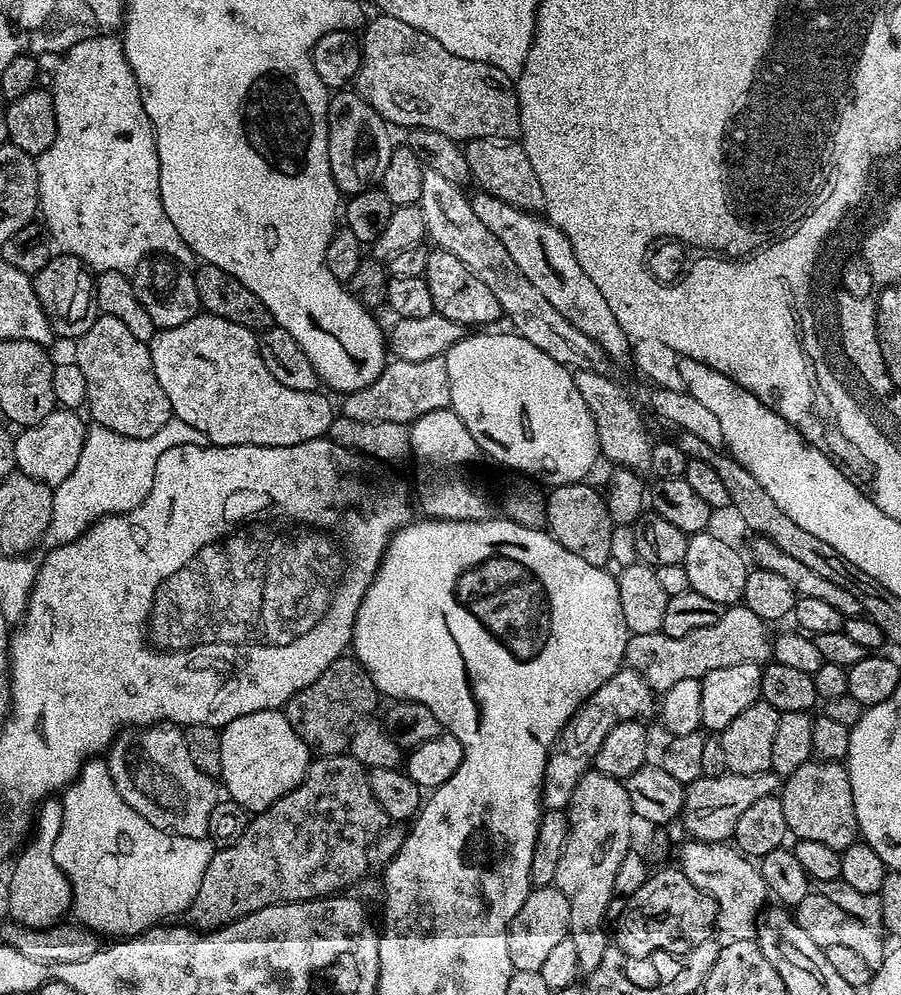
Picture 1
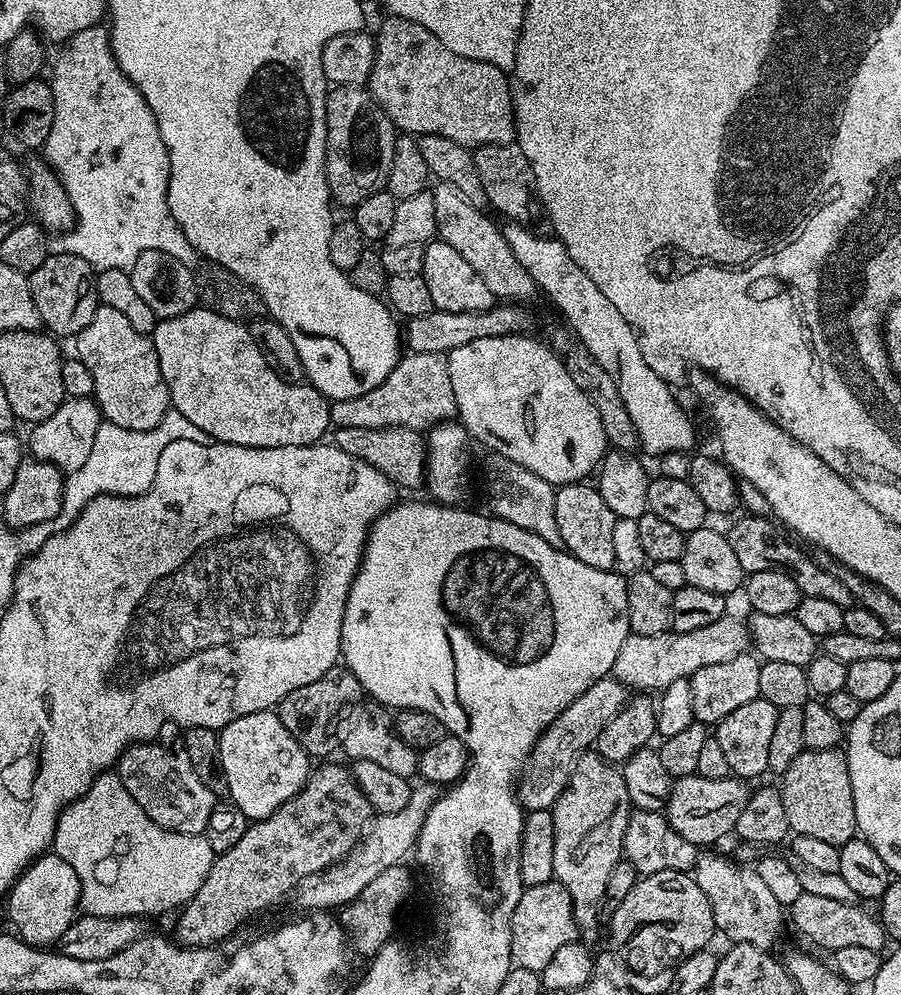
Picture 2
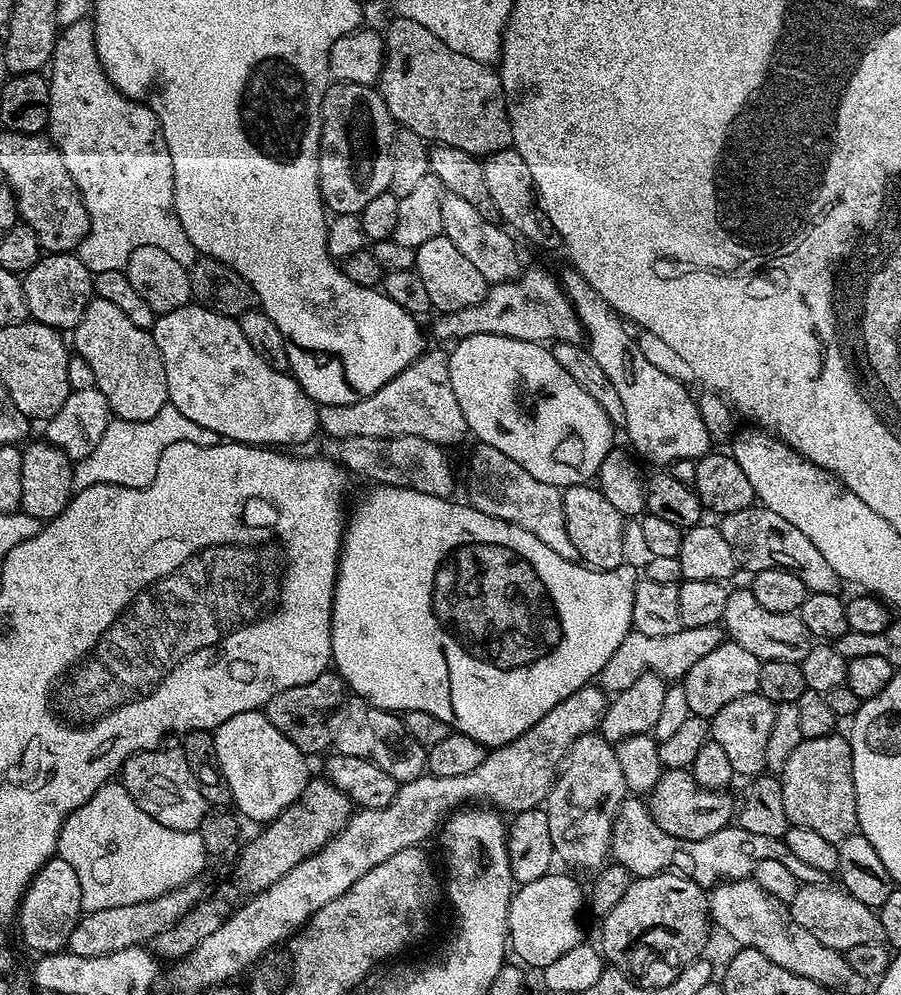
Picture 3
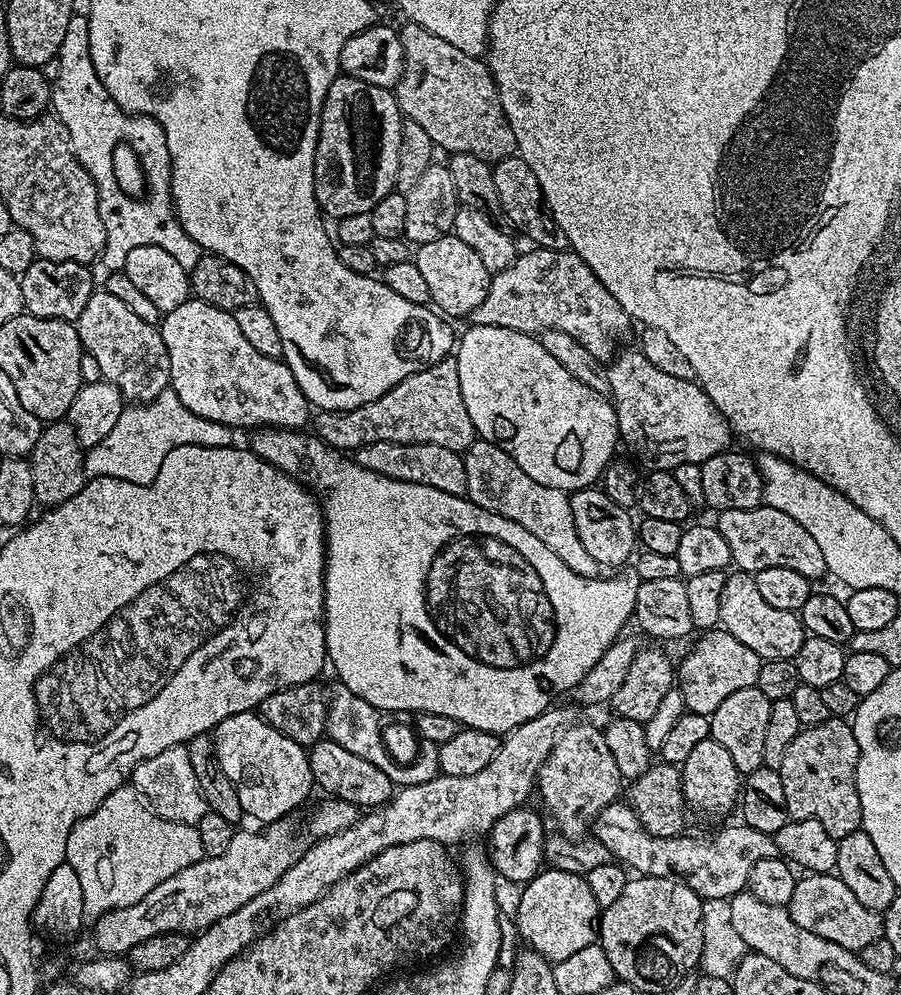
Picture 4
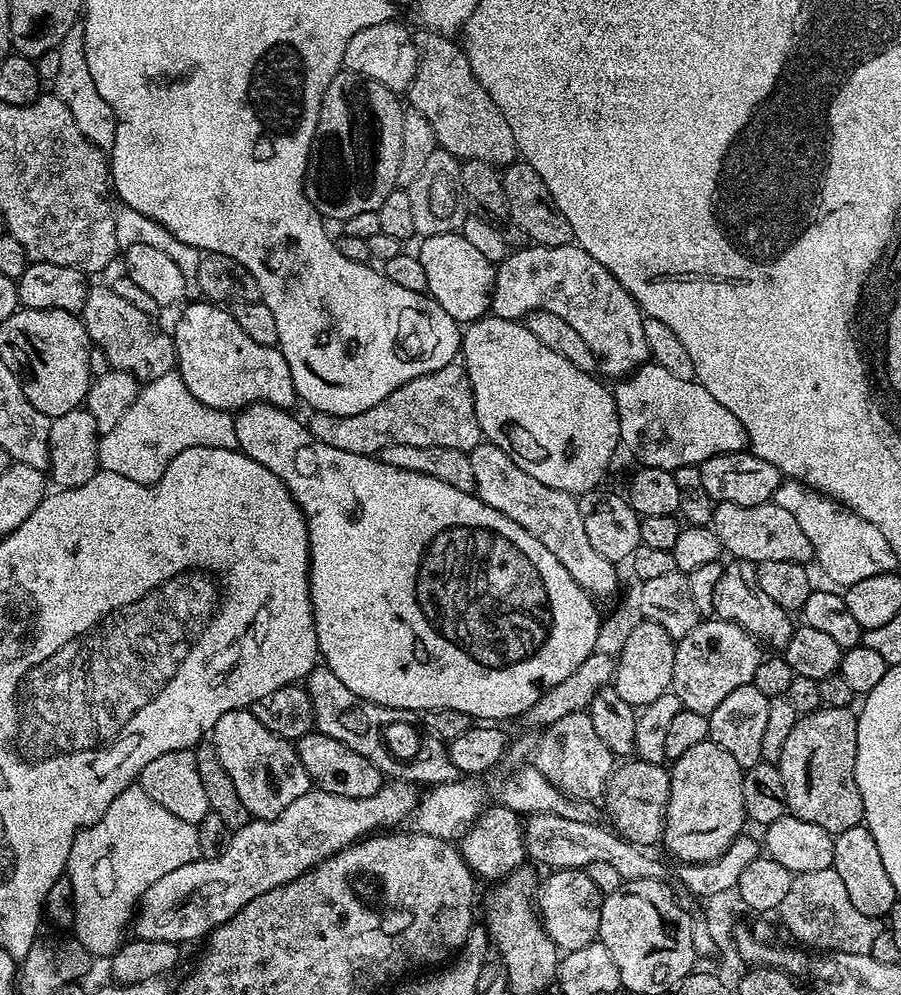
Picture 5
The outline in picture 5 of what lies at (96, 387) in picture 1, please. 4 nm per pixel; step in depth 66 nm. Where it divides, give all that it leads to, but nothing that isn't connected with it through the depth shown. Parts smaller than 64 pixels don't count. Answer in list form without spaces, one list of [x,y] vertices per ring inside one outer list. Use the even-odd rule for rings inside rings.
[[[110,286],[89,287],[82,309],[88,339],[106,354],[109,365],[117,372],[129,372],[137,382],[162,378],[176,368],[176,343],[171,335],[155,324],[153,317],[120,298]]]

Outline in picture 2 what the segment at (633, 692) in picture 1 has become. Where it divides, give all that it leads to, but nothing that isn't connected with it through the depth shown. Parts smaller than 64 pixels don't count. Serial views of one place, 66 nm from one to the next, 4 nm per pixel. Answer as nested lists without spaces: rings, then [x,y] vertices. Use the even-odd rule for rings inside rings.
[[[613,678],[599,680],[594,682],[594,686],[590,686],[590,690],[586,690],[586,694],[574,698],[574,702],[570,706],[566,706],[566,710],[562,710],[562,714],[558,714],[558,718],[554,718],[554,722],[540,735],[538,742],[532,748],[532,752],[528,756],[528,763],[524,765],[522,779],[518,784],[518,799],[525,813],[549,810],[556,803],[556,799],[570,782],[572,772],[576,768],[577,758],[595,745],[598,734],[602,734],[602,730],[606,730],[610,718],[614,718],[614,714],[618,714],[624,707],[626,703],[624,693],[626,693],[626,688],[619,681]]]

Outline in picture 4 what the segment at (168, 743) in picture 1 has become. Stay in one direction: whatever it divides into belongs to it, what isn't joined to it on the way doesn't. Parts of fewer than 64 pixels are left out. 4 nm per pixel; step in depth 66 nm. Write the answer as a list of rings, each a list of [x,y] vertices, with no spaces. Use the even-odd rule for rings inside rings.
[[[176,744],[169,750],[156,754],[154,758],[144,760],[132,772],[130,782],[152,811],[167,821],[196,825],[207,812],[207,804],[198,786],[197,775],[190,765],[187,745]]]

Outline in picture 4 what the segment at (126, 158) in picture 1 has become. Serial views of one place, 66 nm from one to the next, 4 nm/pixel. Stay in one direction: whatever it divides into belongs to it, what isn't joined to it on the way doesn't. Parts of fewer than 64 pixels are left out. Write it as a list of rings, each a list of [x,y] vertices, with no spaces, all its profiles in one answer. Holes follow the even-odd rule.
[[[74,14],[66,26],[66,34],[62,38],[60,53],[54,61],[56,68],[56,80],[51,81],[52,103],[51,111],[57,120],[62,122],[65,132],[68,133],[68,142],[72,146],[72,153],[76,160],[92,175],[92,180],[96,183],[98,198],[100,199],[100,213],[102,214],[102,226],[106,226],[106,238],[108,244],[102,253],[102,264],[108,270],[123,269],[126,262],[126,254],[130,250],[135,250],[138,246],[162,246],[166,254],[174,257],[183,268],[192,269],[198,262],[202,250],[190,234],[180,224],[180,219],[176,217],[176,210],[172,198],[172,155],[168,149],[168,139],[162,130],[162,126],[149,116],[138,116],[123,112],[118,106],[118,102],[112,100],[112,95],[102,86],[102,78],[98,78],[98,70],[94,70],[94,62],[90,58],[90,26],[87,15]],[[125,140],[130,147],[136,151],[136,156],[145,164],[144,172],[148,175],[148,197],[145,200],[135,200],[132,196],[127,196],[120,189],[120,184],[116,181],[116,147]]]

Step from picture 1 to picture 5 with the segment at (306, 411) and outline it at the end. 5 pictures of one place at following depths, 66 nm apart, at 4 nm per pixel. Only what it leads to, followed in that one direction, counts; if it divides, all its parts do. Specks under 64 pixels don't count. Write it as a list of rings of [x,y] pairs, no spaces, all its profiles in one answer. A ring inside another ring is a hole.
[[[216,302],[192,304],[176,320],[176,332],[171,333],[176,343],[176,368],[186,382],[186,390],[211,408],[232,412],[248,404],[273,404],[291,409],[298,397],[290,366],[279,347],[262,346],[254,342],[232,317],[227,307]]]

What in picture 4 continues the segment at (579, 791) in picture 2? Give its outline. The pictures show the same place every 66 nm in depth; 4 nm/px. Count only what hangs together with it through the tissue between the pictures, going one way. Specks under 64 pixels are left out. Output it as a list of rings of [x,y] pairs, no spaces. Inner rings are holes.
[[[580,723],[565,728],[556,739],[554,750],[550,750],[538,777],[538,796],[540,792],[545,806],[552,811],[560,827],[557,829],[569,838],[583,837],[596,815],[616,802],[622,792],[622,777],[614,763],[614,754],[610,754],[610,746],[606,746],[603,731],[592,724]]]

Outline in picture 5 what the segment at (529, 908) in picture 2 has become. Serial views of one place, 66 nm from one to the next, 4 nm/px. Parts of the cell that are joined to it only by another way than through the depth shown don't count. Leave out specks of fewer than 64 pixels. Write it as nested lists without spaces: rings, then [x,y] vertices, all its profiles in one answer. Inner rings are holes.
[[[558,868],[547,873],[545,880],[541,879],[538,891],[534,896],[534,903],[540,918],[540,925],[546,930],[546,934],[561,953],[582,950],[582,946],[590,946],[597,943],[600,934],[600,923],[602,922],[602,902],[604,897],[600,895],[598,886],[594,886],[587,871],[582,868]]]

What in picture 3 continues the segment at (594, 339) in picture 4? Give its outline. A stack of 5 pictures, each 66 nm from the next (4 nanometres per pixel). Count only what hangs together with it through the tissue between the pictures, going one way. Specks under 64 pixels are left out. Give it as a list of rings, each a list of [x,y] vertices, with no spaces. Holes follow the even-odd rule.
[[[544,268],[521,271],[515,280],[491,285],[487,294],[474,306],[466,306],[466,310],[457,312],[441,312],[435,318],[432,332],[447,342],[465,340],[474,334],[498,334],[519,340],[574,344],[582,336],[580,320],[561,281]]]

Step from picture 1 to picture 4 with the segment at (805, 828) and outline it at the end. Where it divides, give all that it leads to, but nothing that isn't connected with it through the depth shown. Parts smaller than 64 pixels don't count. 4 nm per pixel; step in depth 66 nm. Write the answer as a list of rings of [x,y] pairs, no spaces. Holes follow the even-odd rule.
[[[829,718],[801,730],[786,747],[779,770],[789,817],[818,822],[837,842],[846,834],[861,831],[862,810],[856,785],[859,757],[858,742],[847,719]]]

